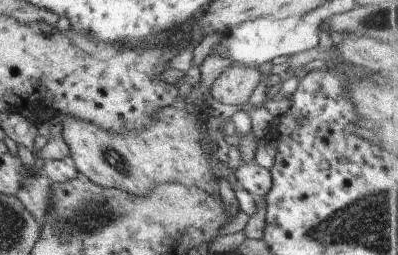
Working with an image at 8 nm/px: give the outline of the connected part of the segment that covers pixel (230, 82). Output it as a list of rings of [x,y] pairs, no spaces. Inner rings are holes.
[[[230,65],[211,83],[209,100],[220,106],[233,105],[239,109],[240,105],[247,103],[259,78],[256,68]]]

